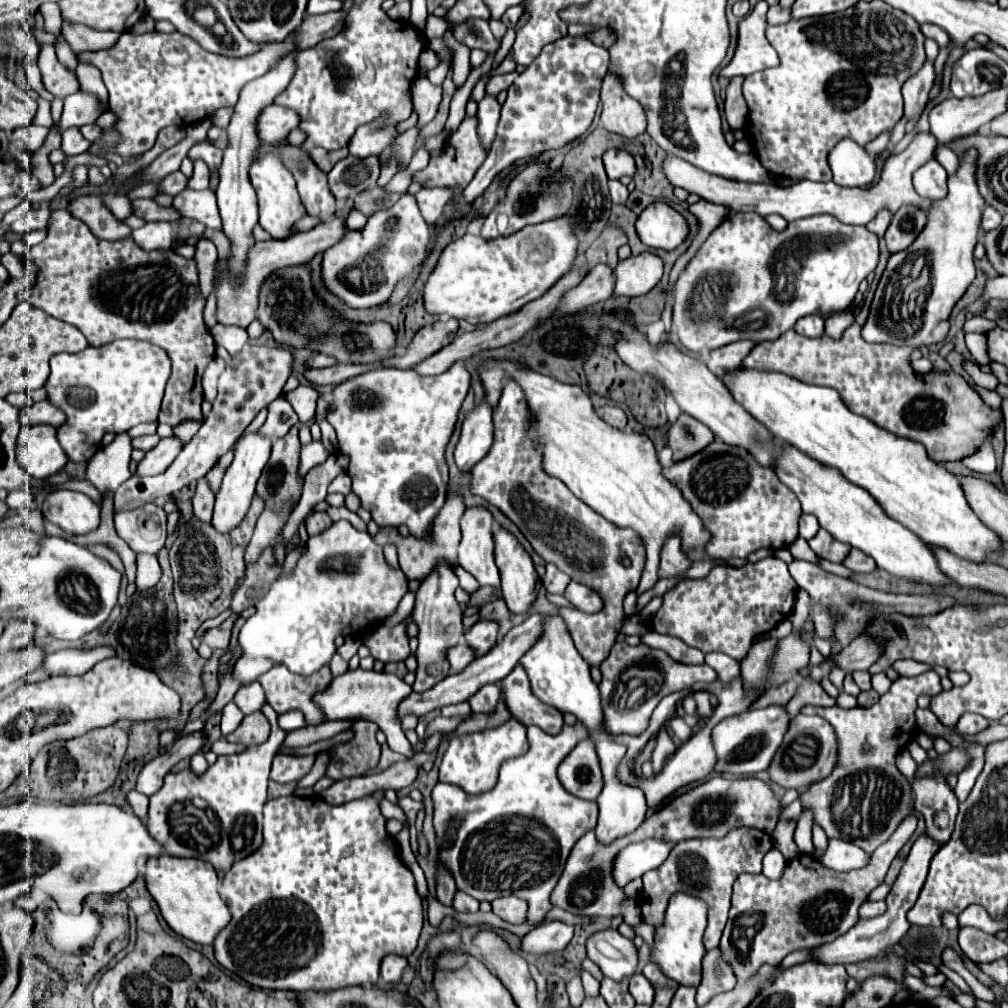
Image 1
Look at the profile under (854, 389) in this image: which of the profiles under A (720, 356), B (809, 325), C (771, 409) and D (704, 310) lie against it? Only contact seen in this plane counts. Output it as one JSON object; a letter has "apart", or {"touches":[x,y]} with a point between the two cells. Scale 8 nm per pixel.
{"A":{"touches":[748,354]},"B":{"touches":[806,336]},"C":{"touches":[848,408]},"D":{"touches":[776,338]}}

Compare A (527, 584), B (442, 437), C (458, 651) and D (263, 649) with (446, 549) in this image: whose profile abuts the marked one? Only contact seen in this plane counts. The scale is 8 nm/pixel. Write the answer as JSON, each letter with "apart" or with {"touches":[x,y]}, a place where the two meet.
{"A":"apart","B":{"touches":[431,521]},"C":"apart","D":{"touches":[403,573]}}

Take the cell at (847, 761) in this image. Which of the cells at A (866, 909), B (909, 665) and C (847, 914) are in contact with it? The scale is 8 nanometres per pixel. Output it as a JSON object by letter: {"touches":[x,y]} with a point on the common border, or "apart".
{"A":"apart","B":{"touches":[915,675]},"C":{"touches":[892,832]}}

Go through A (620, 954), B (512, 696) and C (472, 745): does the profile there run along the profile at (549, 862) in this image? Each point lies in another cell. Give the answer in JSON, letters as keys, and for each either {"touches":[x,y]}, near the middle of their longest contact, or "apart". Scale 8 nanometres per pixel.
{"A":"apart","B":{"touches":[543,731]},"C":{"touches":[498,772]}}

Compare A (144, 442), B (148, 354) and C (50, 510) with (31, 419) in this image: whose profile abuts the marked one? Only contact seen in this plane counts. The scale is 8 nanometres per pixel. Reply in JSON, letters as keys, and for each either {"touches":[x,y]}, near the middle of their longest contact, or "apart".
{"A":"apart","B":{"touches":[58,409]},"C":"apart"}

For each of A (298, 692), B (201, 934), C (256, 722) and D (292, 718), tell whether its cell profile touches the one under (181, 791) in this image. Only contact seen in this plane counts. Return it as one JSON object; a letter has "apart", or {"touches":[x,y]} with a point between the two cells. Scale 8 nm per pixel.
{"A":{"touches":[272,708]},"B":{"touches":[192,857]},"C":{"touches":[269,733]},"D":{"touches":[279,725]}}

